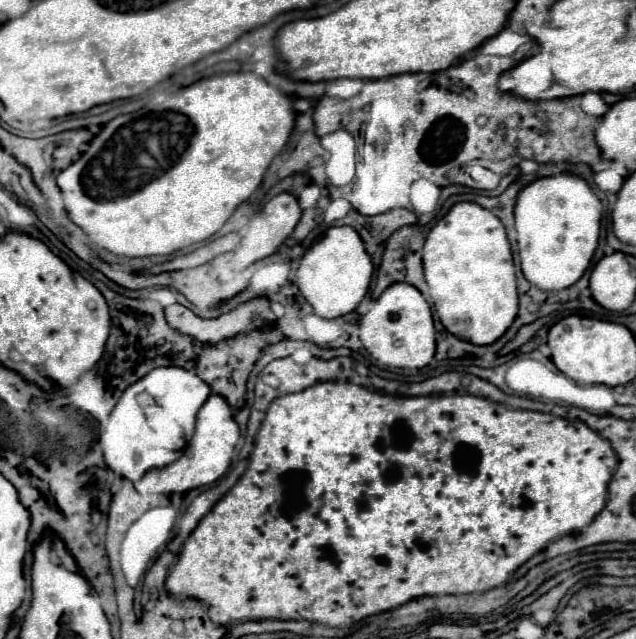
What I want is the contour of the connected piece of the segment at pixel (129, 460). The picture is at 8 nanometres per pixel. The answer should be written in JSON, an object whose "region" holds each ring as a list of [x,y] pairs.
{"region":[[[160,366],[148,372],[138,382],[130,384],[120,396],[116,408],[112,410],[108,424],[100,432],[100,444],[108,468],[122,478],[138,482],[150,468],[162,468],[174,462],[182,454],[188,440],[192,438],[196,412],[208,396],[210,396],[210,386],[206,382],[200,382],[200,378],[196,378],[194,372],[180,370],[180,366]]]}

